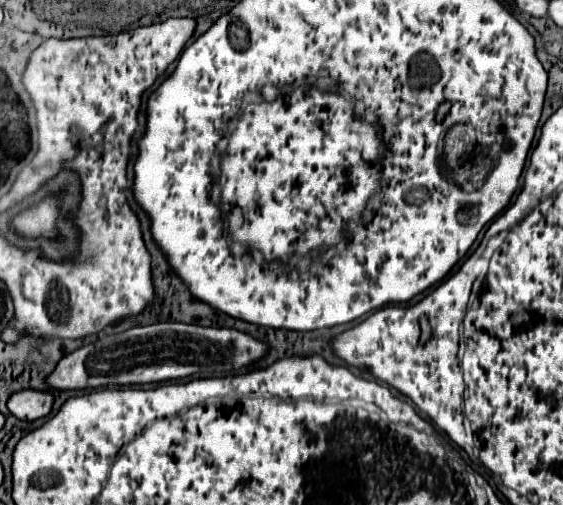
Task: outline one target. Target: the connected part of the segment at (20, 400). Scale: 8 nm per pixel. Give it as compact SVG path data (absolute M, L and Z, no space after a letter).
M21 390L7 400L9 412L19 420L29 420L29 422L47 416L51 412L51 406L53 406L53 396L49 392L39 392L39 390Z

